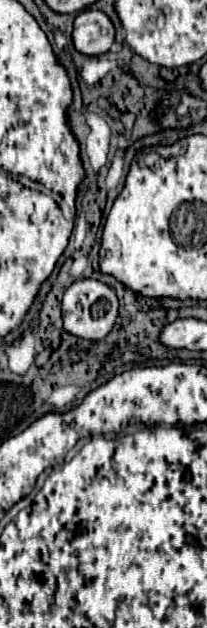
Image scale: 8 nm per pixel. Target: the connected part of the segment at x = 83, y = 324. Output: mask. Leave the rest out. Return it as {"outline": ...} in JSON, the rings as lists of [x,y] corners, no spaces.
{"outline":[[[81,279],[75,281],[63,295],[63,329],[79,339],[89,339],[89,341],[99,341],[105,339],[107,333],[113,329],[115,319],[117,319],[117,309],[119,301],[115,291],[95,279]]]}

